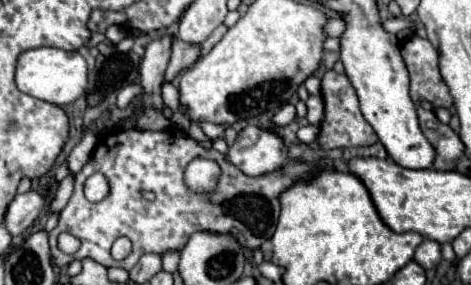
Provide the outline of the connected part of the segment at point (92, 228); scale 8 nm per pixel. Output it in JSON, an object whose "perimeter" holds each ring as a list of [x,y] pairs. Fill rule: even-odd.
{"perimeter":[[[170,127],[168,131],[138,131],[138,129],[128,129],[128,131],[120,131],[120,133],[112,133],[112,135],[106,135],[100,139],[100,143],[96,145],[94,153],[92,153],[92,159],[84,165],[84,169],[76,175],[76,185],[74,185],[74,195],[70,197],[68,205],[60,211],[60,223],[58,227],[50,233],[50,251],[52,251],[52,257],[54,257],[54,263],[58,267],[62,265],[68,265],[72,263],[74,259],[82,259],[82,257],[92,257],[94,261],[102,263],[104,267],[124,267],[124,269],[132,269],[138,261],[140,255],[144,253],[164,253],[168,249],[182,249],[188,241],[188,237],[194,233],[194,231],[200,231],[200,229],[208,229],[208,231],[220,231],[220,233],[232,233],[238,237],[238,241],[248,247],[248,249],[258,249],[264,241],[268,241],[276,229],[276,221],[278,221],[278,213],[280,213],[280,203],[278,203],[278,195],[282,191],[286,191],[296,179],[308,179],[312,175],[312,165],[308,163],[294,163],[290,161],[286,167],[282,167],[280,171],[274,171],[274,173],[268,173],[268,175],[262,175],[262,177],[248,177],[244,175],[240,169],[236,169],[232,163],[224,161],[224,157],[210,149],[202,149],[196,141],[192,141],[188,135],[184,135],[182,131]],[[196,157],[208,157],[208,159],[214,159],[220,169],[222,169],[222,175],[220,175],[220,181],[218,181],[218,187],[214,193],[210,195],[194,195],[192,191],[188,191],[188,187],[184,185],[184,169],[186,165],[196,159]],[[96,167],[100,173],[106,175],[108,183],[110,183],[110,197],[106,197],[104,201],[100,203],[90,203],[86,197],[84,197],[84,181],[96,173]],[[140,191],[154,191],[156,199],[154,201],[146,201],[142,199],[142,193]],[[60,233],[72,233],[74,237],[78,237],[82,241],[80,249],[74,253],[74,255],[66,255],[58,249],[58,235]],[[120,235],[126,235],[130,241],[132,241],[132,255],[126,257],[124,261],[114,261],[110,257],[110,247],[114,243],[116,237]]]}

